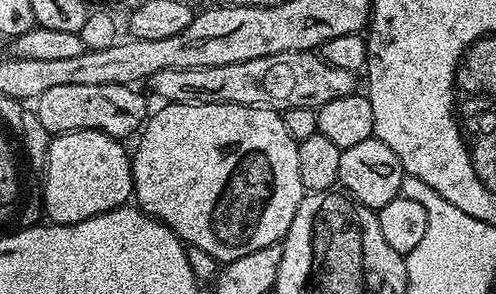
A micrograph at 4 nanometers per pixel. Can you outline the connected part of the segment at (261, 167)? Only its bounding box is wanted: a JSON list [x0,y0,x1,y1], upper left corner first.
[131,102,307,264]

